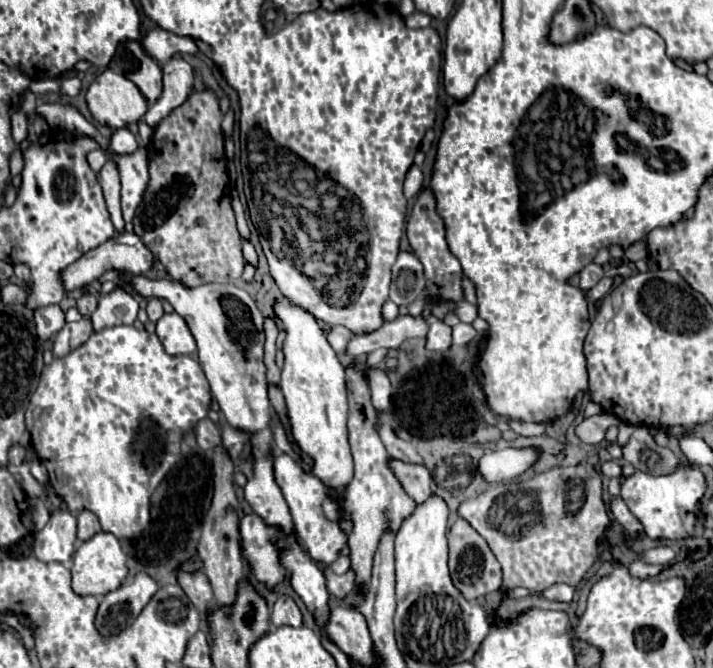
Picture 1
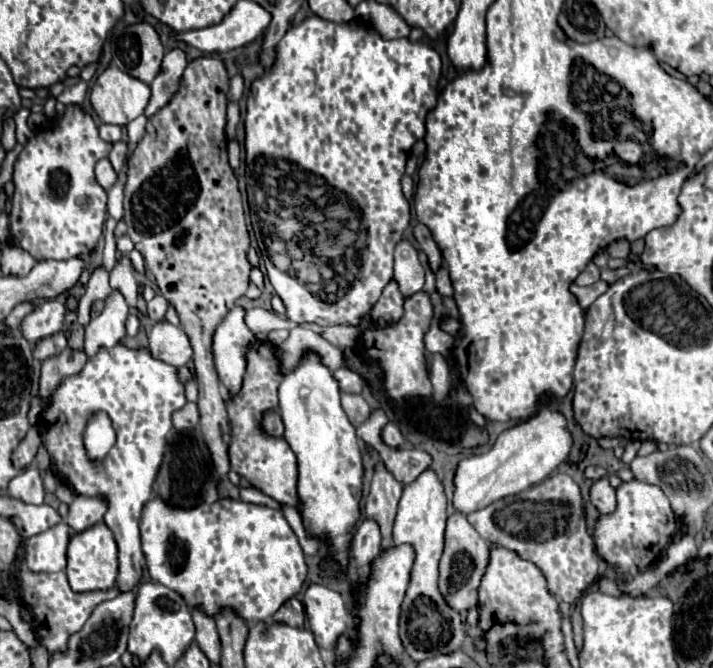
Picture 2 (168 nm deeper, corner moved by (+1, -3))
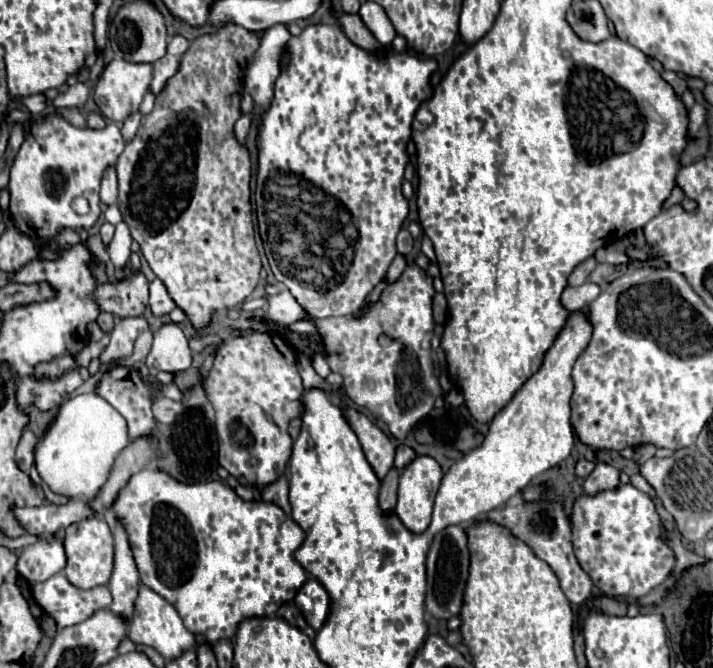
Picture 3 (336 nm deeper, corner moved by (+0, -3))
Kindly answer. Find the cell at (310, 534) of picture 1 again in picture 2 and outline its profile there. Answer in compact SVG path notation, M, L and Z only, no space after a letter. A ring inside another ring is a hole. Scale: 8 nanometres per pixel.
M254 342L254 348L246 352L246 376L242 380L242 388L238 394L228 396L228 424L230 424L230 444L228 458L230 470L238 472L246 478L254 488L272 496L280 504L290 504L300 508L300 500L296 494L298 470L296 456L280 436L270 436L262 428L262 414L266 410L278 410L278 386L282 382L282 366L274 356L274 344L270 342Z

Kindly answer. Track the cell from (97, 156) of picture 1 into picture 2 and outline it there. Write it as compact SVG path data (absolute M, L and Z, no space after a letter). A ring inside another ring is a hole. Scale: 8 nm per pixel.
M104 158L104 160L100 160L96 164L96 180L104 190L110 190L118 182L118 174L114 172L114 168L112 168L108 158Z

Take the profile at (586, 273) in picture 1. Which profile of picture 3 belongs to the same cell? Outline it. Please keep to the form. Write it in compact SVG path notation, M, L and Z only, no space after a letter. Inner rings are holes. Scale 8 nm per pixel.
M587 258L583 264L579 264L575 268L575 272L569 276L569 286L581 286L583 282L587 282L587 278L595 270L595 266L597 266L595 258Z

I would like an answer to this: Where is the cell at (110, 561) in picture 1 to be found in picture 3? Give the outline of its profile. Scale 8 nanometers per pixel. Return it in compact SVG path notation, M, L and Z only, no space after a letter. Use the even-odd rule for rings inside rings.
M93 516L93 518L71 524L65 530L63 544L65 544L65 554L67 554L65 576L73 586L95 588L109 582L111 572L113 572L113 534L105 518Z

